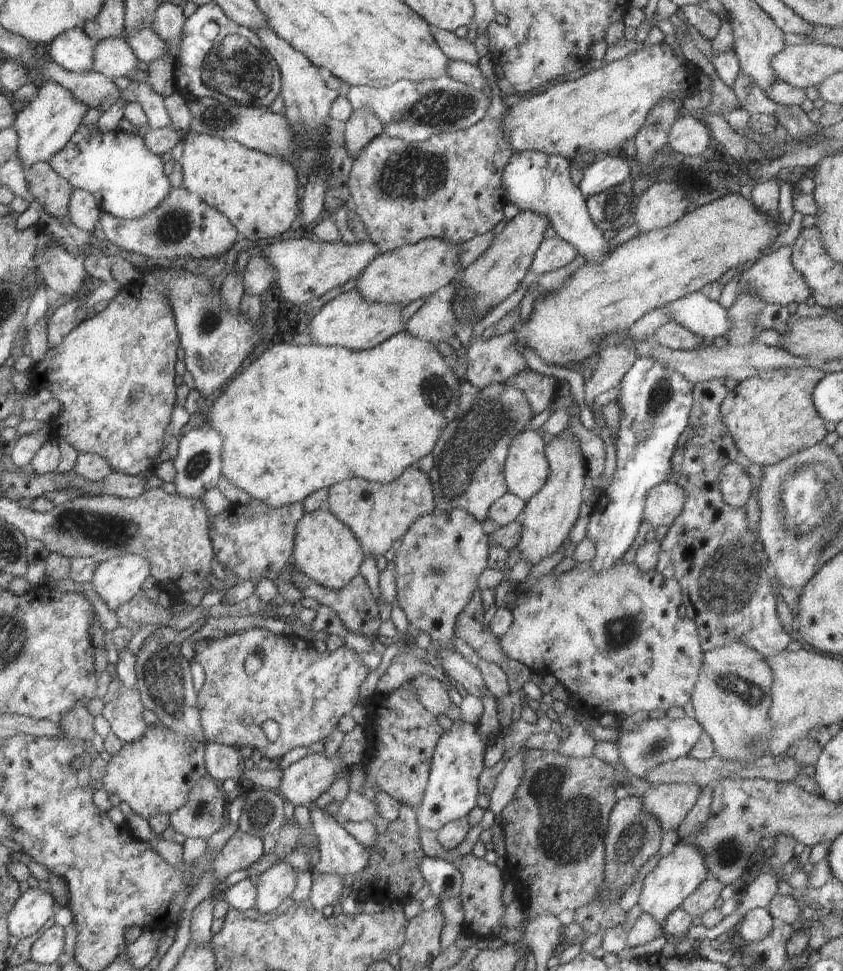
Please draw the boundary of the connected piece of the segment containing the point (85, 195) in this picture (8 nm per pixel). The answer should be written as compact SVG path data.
M73 189L68 206L70 220L74 226L93 234L99 227L99 216L102 211L94 196L84 189Z

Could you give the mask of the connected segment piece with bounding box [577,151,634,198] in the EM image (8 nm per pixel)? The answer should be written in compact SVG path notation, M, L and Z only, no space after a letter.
M622 151L605 154L584 171L577 187L585 198L590 198L626 182L633 172L634 167L630 159L625 157Z

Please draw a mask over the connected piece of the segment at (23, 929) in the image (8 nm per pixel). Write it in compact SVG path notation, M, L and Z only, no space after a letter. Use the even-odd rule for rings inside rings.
M41 888L28 889L14 903L7 916L9 934L19 939L35 937L36 932L55 915L55 900Z

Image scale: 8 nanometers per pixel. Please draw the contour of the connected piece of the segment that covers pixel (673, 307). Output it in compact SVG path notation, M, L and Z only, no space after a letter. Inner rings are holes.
M702 291L688 294L658 310L670 316L670 322L682 324L690 332L703 339L726 338L730 328L728 310L718 302L710 300Z

